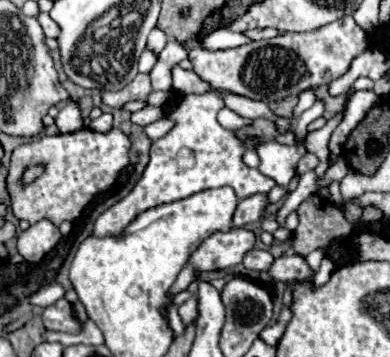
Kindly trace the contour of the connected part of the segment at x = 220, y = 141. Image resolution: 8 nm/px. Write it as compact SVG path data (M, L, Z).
M204 93L204 95L184 95L170 109L170 117L176 125L162 139L152 143L150 163L142 173L142 179L136 183L132 193L118 201L114 207L106 209L94 227L96 237L116 237L122 235L124 229L144 211L190 197L198 191L228 185L236 191L238 199L266 193L276 183L274 179L262 175L258 169L250 169L242 163L242 141L238 141L232 131L226 131L218 121L216 113L224 107L220 95Z

